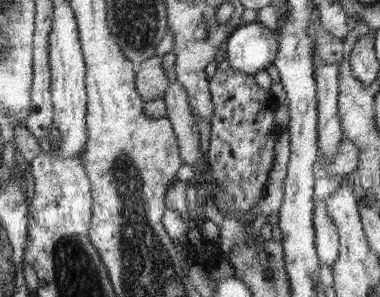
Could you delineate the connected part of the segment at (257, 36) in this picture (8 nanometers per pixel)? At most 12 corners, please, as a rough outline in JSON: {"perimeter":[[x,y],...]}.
{"perimeter":[[254,21],[225,45],[232,68],[254,75],[274,64],[279,35]]}

